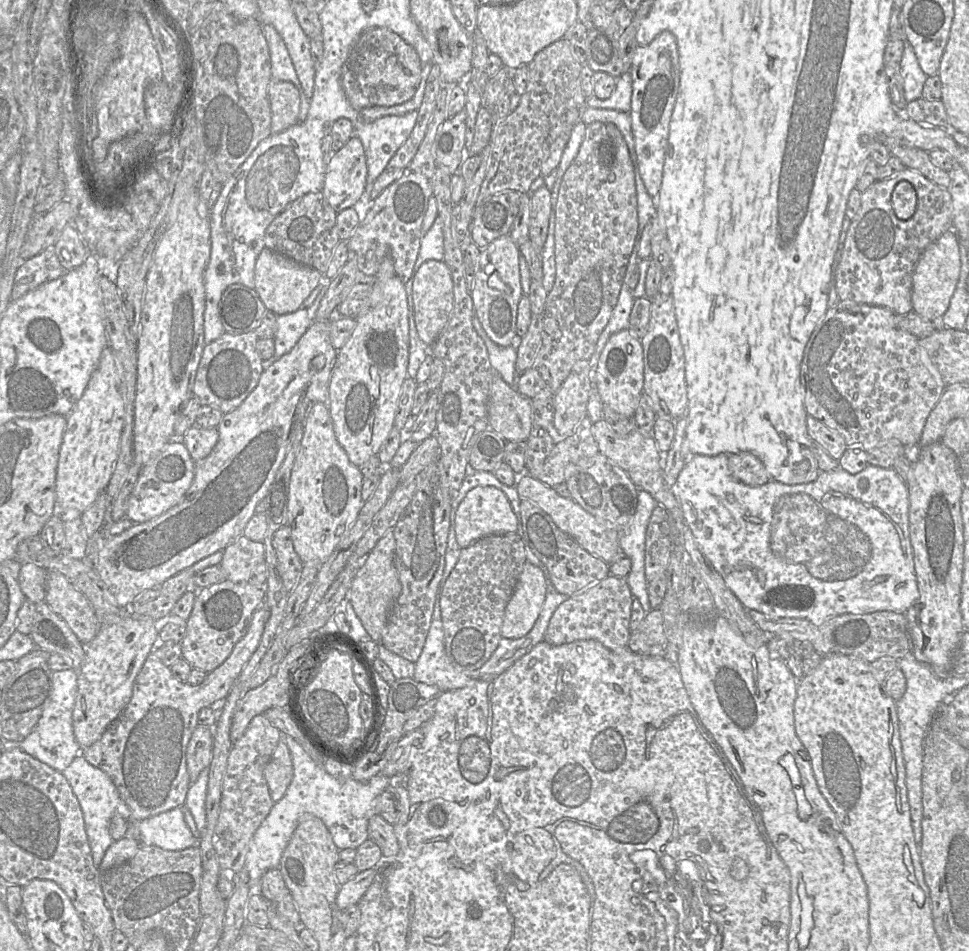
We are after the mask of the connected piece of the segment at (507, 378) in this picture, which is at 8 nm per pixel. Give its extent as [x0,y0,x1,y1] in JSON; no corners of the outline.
[473,317,520,386]

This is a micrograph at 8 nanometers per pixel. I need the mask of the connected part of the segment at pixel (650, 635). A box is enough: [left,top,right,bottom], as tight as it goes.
[627,609,678,665]

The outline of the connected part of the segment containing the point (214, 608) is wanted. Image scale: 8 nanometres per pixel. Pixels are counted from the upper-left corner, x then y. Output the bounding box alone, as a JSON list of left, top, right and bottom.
[181,579,266,673]

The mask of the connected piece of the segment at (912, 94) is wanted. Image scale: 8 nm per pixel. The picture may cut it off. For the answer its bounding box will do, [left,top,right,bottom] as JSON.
[900,41,928,103]

